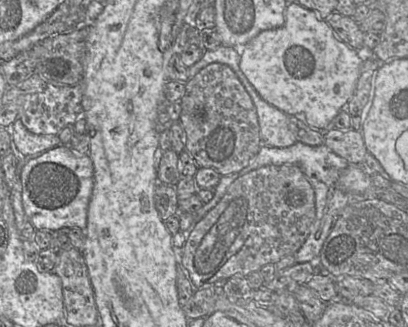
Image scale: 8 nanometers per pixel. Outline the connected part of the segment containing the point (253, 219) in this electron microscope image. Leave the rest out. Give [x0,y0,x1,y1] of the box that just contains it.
[182,164,316,289]

